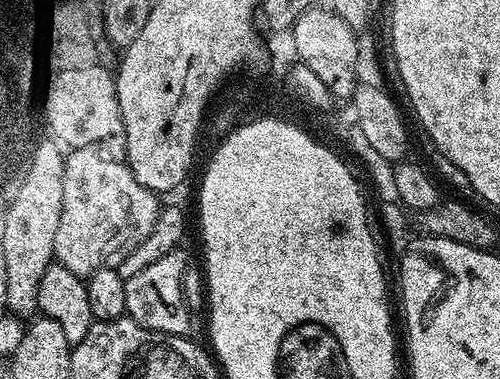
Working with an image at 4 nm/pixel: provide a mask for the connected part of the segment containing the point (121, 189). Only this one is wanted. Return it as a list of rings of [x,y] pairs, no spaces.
[[[94,148],[71,149],[65,157],[64,202],[61,206],[60,225],[54,239],[54,254],[57,263],[63,264],[77,276],[89,278],[101,268],[118,268],[131,250],[155,228],[161,212],[157,193],[136,182],[129,165],[103,158]]]

